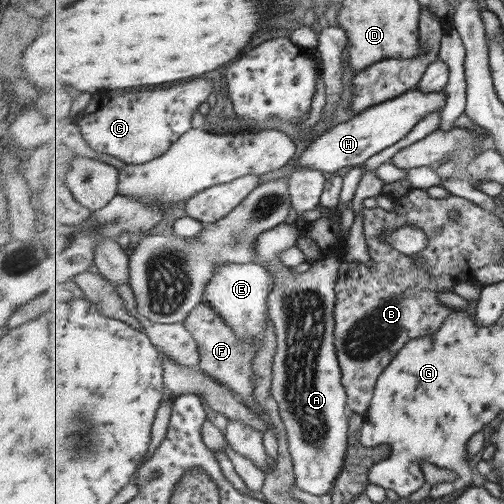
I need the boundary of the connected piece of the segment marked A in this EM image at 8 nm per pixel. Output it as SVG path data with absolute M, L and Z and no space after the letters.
M281 224L281 228L272 228L263 234L259 234L259 240L255 242L256 258L255 263L264 266L272 276L274 276L274 285L270 290L268 296L268 316L273 321L275 325L275 330L277 333L277 352L274 356L273 365L273 378L272 378L272 395L276 398L278 402L281 416L283 417L284 423L288 428L288 439L289 439L289 452L294 460L294 469L296 474L296 484L297 488L301 492L306 492L309 494L315 494L317 496L323 496L323 494L332 494L333 485L336 483L336 478L340 475L341 469L345 464L345 455L349 452L349 408L348 408L348 391L344 387L344 381L342 380L342 368L340 365L340 358L338 357L337 347L336 347L336 316L335 308L337 303L336 295L336 284L338 281L338 276L340 274L342 266L342 255L337 256L336 254L321 256L317 260L312 261L303 269L292 268L286 265L282 261L282 252L289 250L291 248L297 247L297 239L300 238L300 230L296 224L287 225Z

